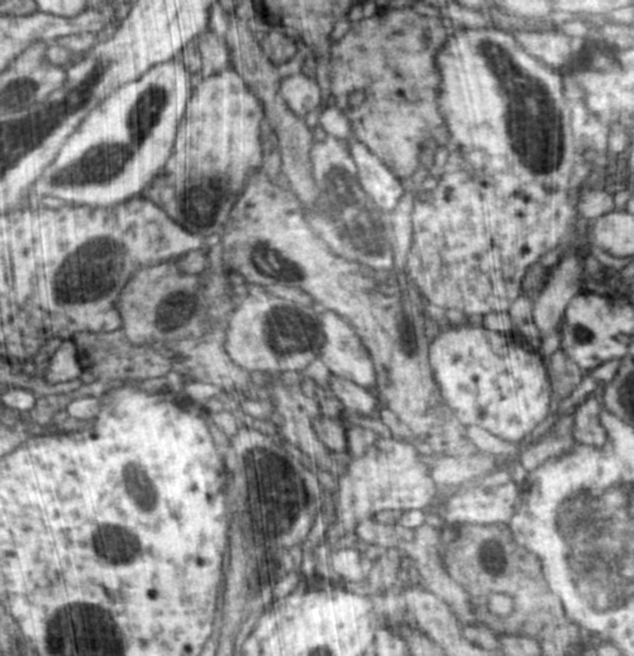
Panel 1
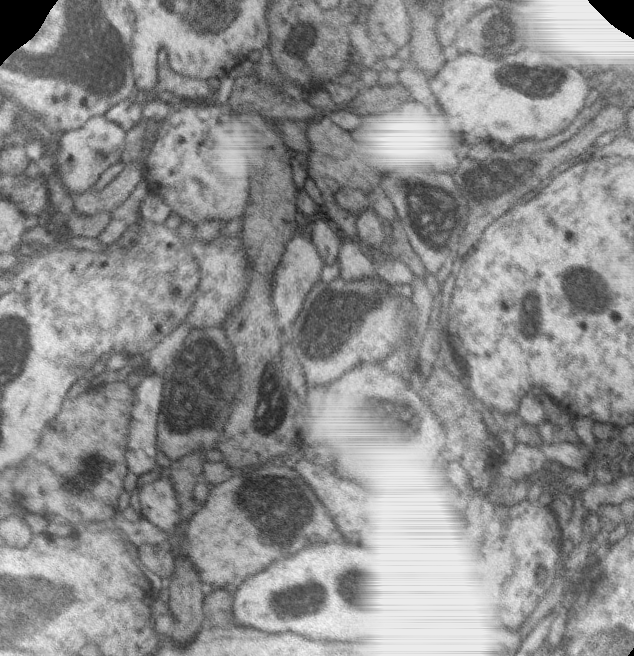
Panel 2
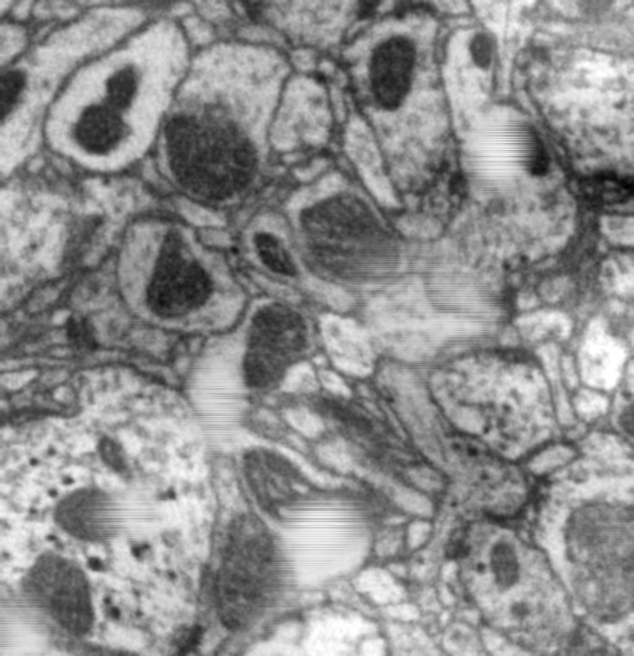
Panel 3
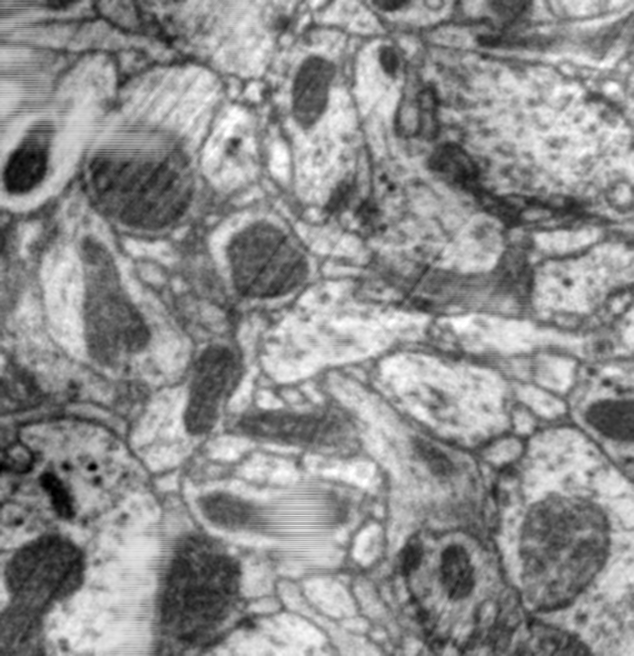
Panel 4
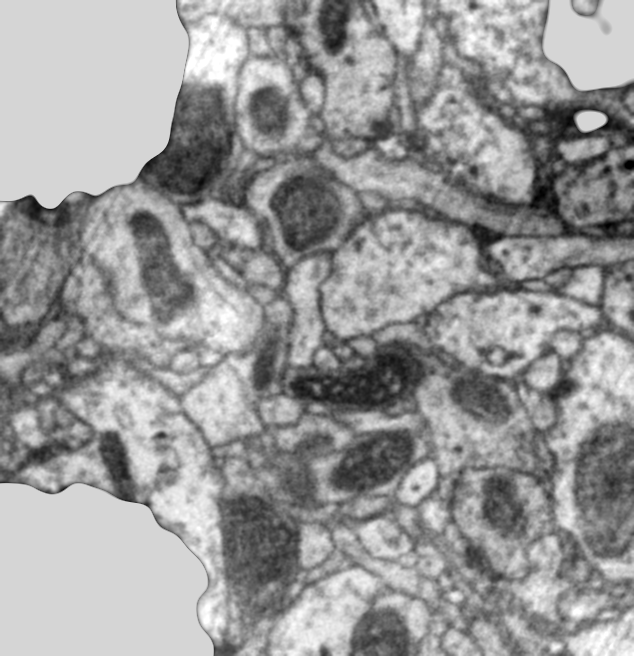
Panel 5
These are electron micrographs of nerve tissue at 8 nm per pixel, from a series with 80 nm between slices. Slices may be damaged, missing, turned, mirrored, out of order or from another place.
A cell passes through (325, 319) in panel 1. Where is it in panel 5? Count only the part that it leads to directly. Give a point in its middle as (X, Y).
(397, 267)

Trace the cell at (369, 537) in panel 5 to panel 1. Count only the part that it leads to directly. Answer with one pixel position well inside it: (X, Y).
(348, 565)

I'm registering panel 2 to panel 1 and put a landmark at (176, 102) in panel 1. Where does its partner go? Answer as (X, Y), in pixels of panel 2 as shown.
(266, 583)

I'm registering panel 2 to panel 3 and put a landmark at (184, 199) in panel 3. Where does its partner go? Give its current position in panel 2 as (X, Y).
(316, 495)

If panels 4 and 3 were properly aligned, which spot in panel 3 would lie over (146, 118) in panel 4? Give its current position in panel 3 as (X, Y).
(218, 87)

